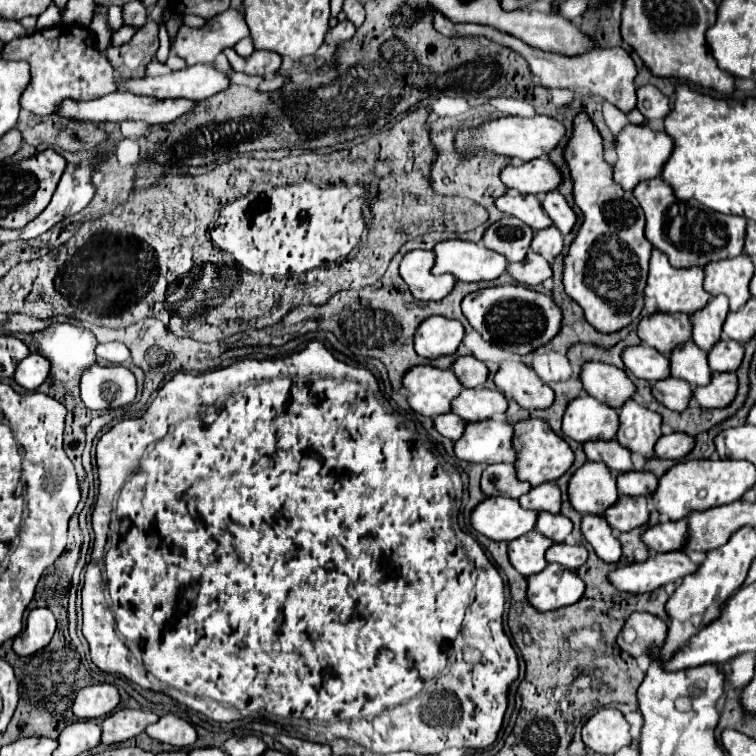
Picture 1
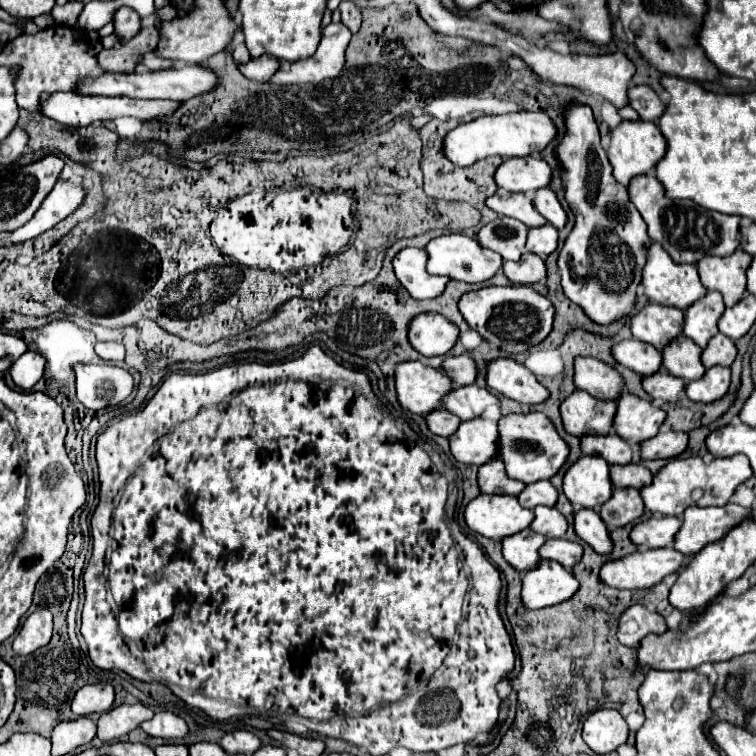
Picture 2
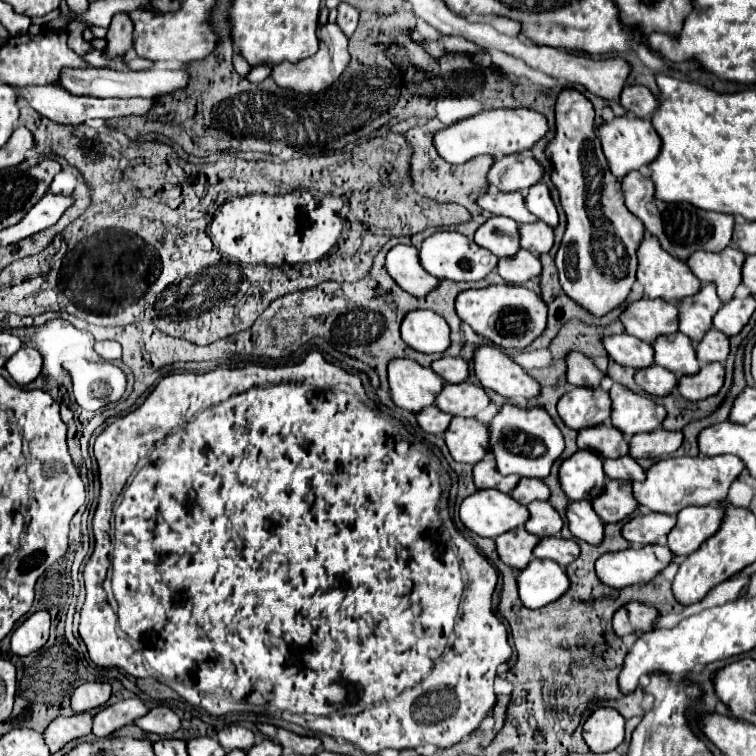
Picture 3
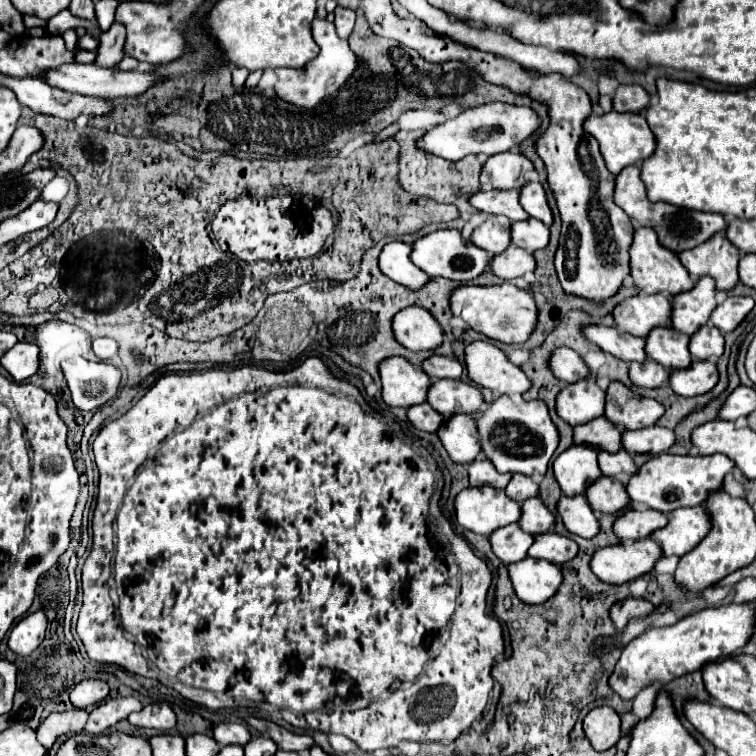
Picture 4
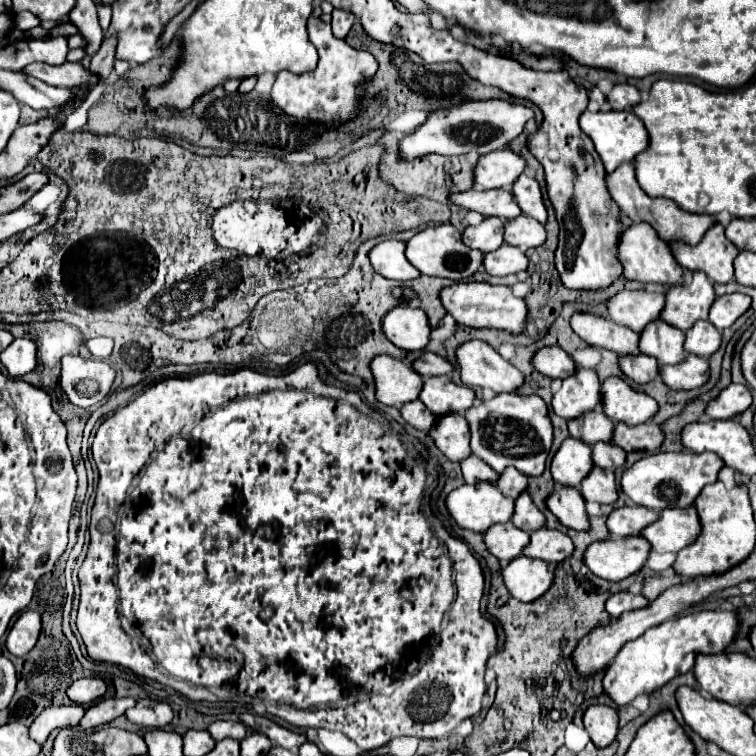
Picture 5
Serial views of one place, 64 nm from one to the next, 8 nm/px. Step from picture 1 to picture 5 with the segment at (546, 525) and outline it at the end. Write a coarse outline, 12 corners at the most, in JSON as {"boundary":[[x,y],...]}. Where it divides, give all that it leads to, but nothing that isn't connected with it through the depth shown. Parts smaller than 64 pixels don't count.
{"boundary":[[526,492],[512,522],[524,532],[546,526],[546,516]]}

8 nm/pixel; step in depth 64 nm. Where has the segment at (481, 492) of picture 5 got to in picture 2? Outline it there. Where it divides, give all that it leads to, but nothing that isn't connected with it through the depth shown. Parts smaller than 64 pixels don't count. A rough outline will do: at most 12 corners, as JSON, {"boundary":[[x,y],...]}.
{"boundary":[[480,494],[470,530],[502,540],[530,528],[534,512],[512,496]]}

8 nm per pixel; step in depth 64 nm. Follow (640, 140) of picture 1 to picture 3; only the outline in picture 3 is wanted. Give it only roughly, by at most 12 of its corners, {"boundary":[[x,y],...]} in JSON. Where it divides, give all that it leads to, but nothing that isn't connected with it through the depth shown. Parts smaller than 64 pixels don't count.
{"boundary":[[614,118],[596,130],[622,180],[660,154],[650,120]]}

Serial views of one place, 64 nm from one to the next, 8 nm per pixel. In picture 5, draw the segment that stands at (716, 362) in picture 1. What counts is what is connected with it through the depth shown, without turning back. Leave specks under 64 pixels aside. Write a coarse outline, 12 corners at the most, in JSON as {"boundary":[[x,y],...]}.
{"boundary":[[708,320],[686,332],[684,348],[710,358],[722,334]]}

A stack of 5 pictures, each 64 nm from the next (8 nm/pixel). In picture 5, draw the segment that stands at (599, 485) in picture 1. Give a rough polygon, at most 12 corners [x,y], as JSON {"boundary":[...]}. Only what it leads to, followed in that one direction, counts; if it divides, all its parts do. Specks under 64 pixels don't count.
{"boundary":[[564,440],[552,458],[558,484],[578,488],[592,472],[592,448]]}

